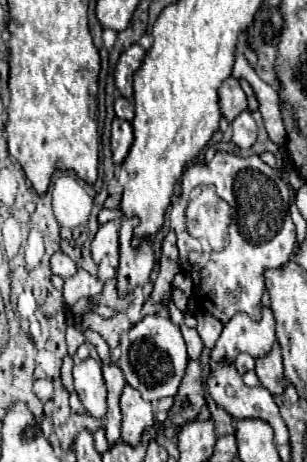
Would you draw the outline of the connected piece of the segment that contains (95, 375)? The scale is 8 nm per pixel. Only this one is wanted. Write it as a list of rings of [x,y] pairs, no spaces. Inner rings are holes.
[[[86,359],[74,365],[74,389],[88,415],[102,419],[106,415],[106,387],[100,361]]]

